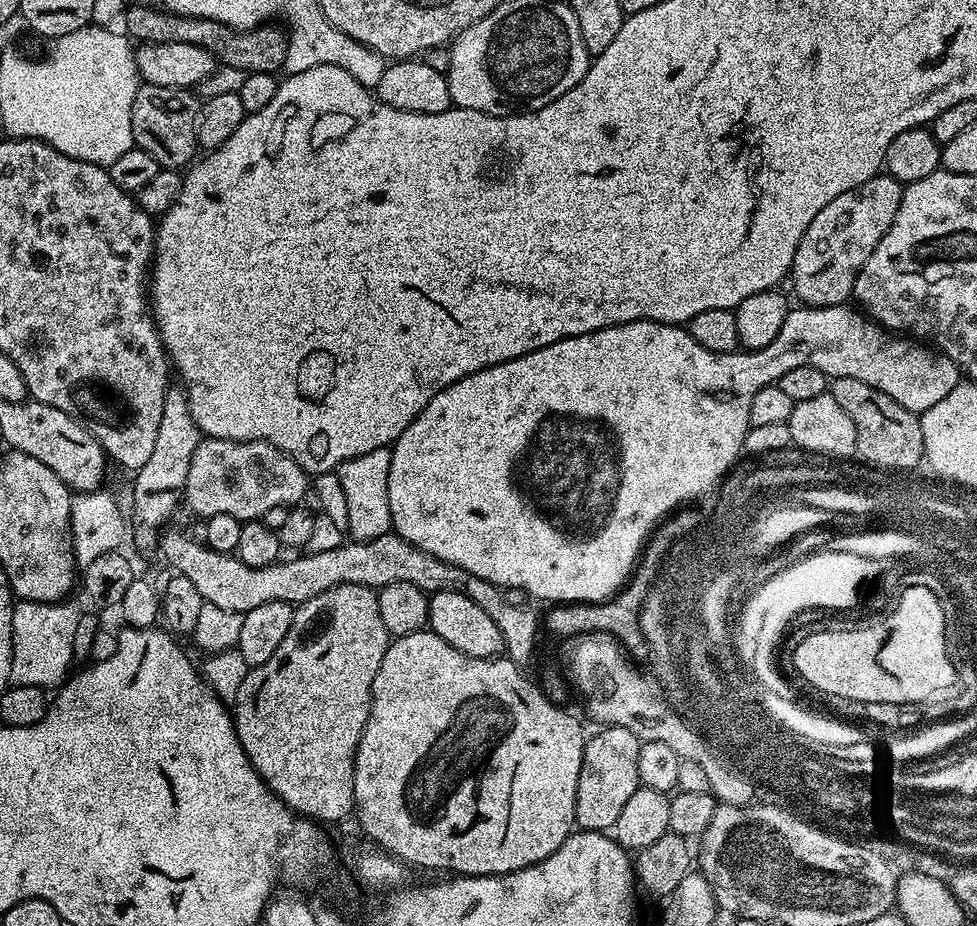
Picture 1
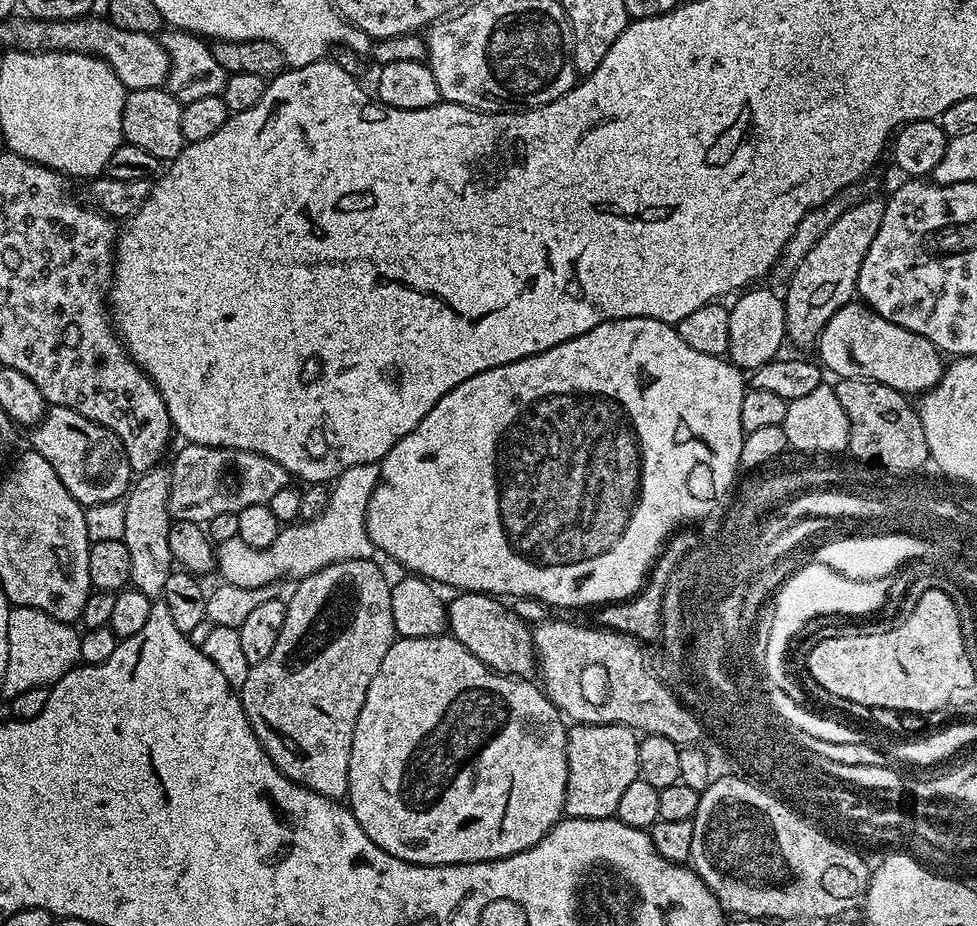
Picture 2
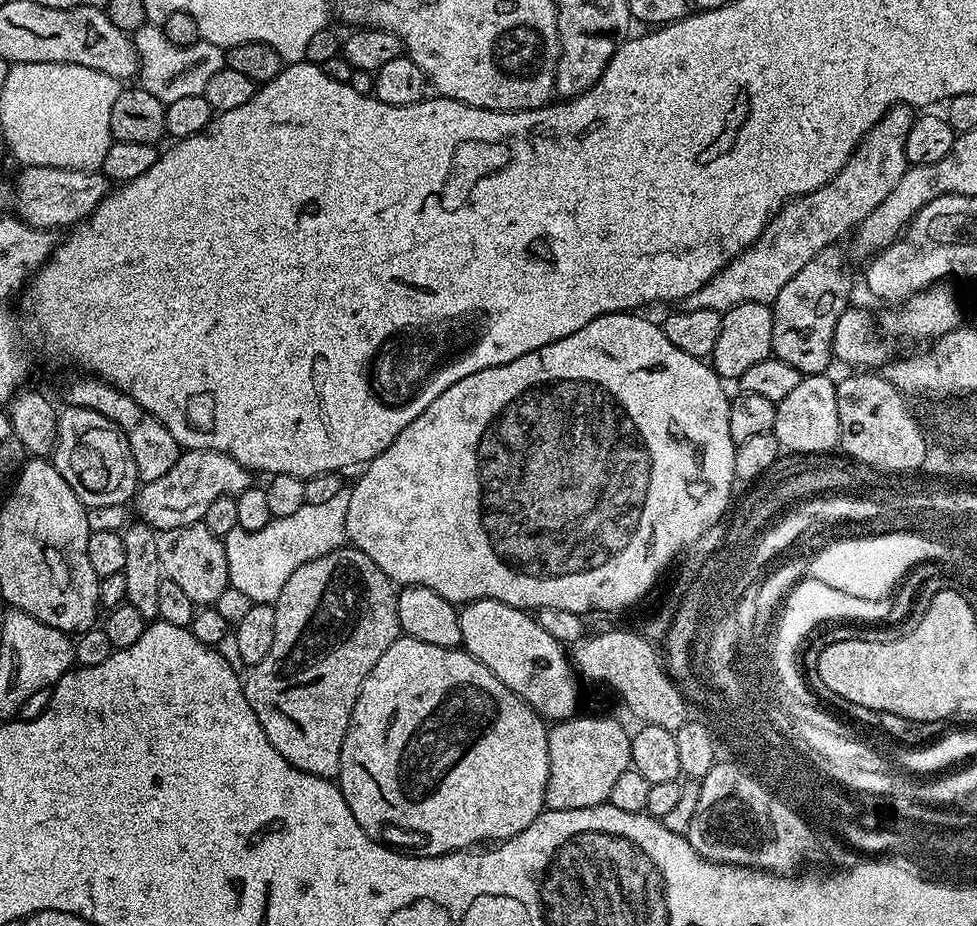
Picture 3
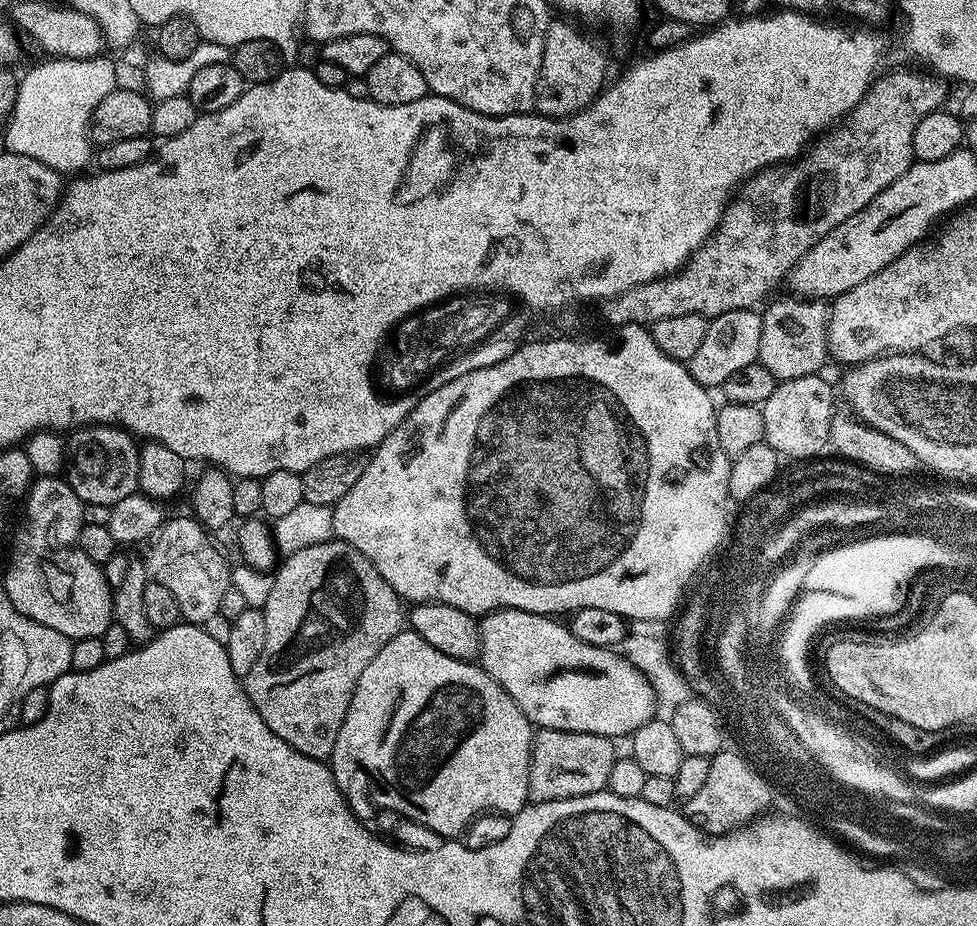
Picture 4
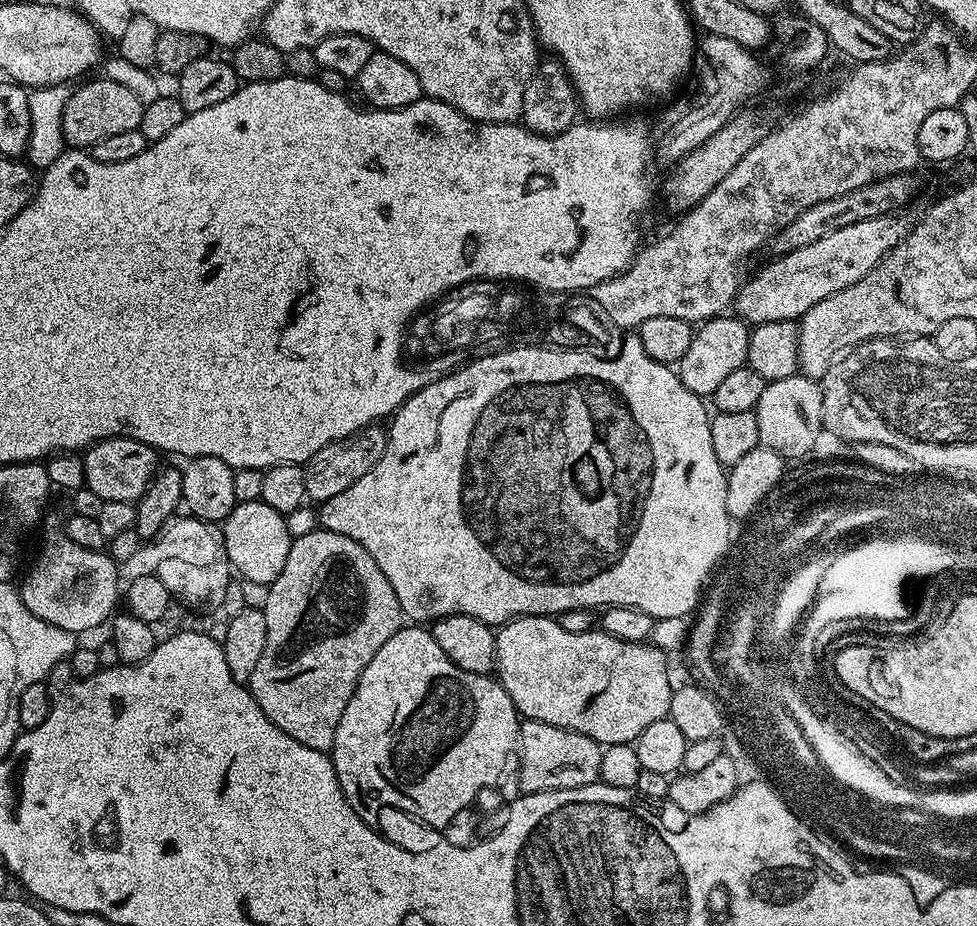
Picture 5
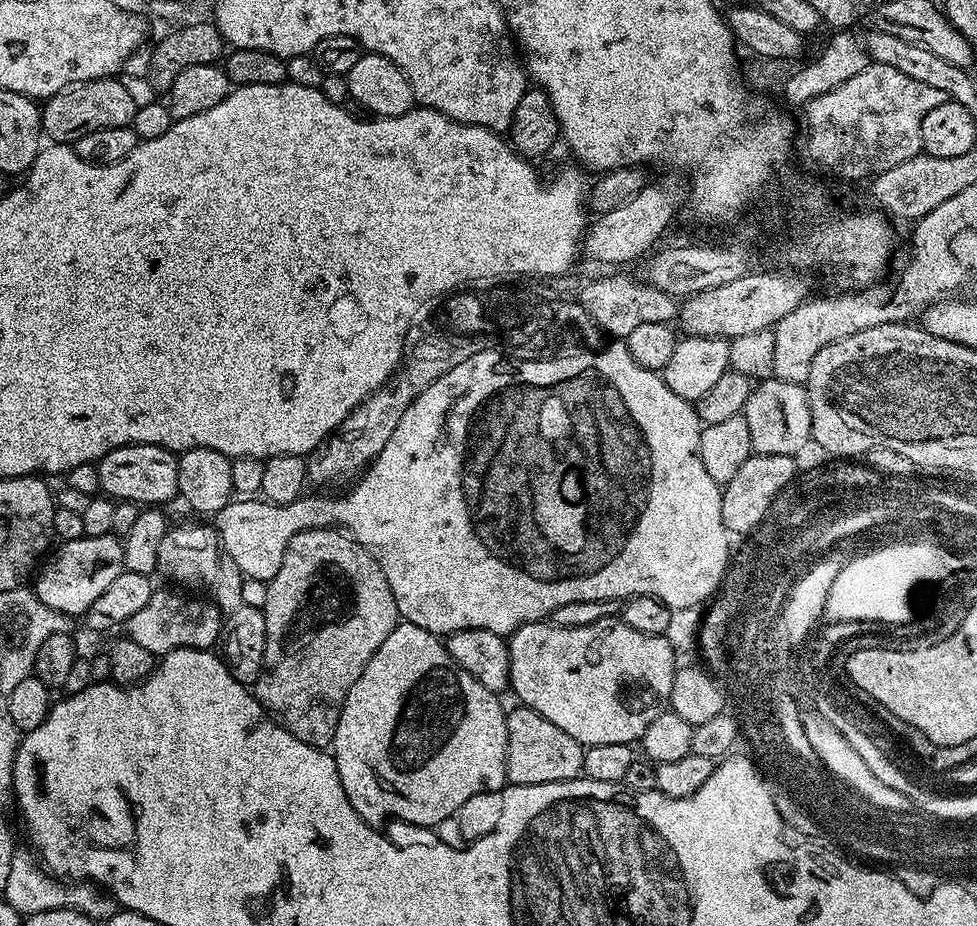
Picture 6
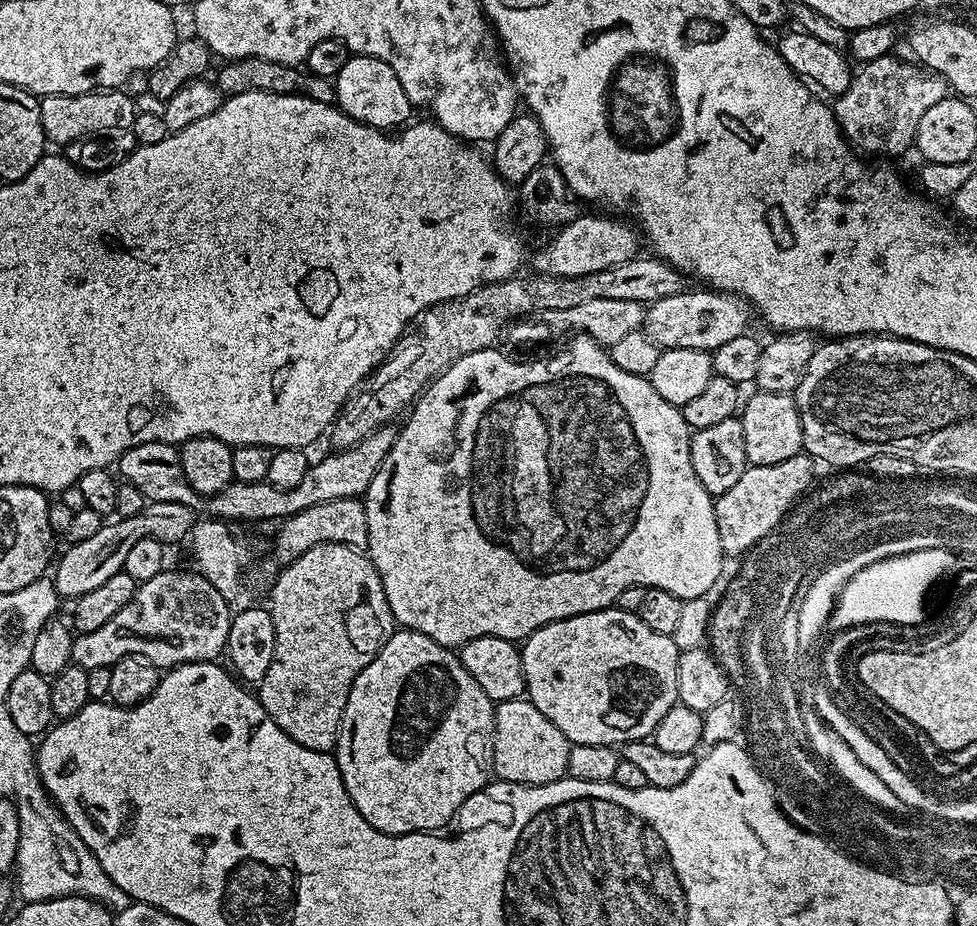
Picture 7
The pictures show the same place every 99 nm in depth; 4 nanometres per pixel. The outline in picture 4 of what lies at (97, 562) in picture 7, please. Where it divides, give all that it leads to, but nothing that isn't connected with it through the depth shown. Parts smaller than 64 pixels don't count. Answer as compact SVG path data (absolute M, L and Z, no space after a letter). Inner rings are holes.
M51 476L39 477L33 483L27 497L28 521L24 529L16 536L12 544L12 553L8 556L8 569L4 572L2 590L14 602L14 606L26 618L34 618L34 622L42 622L42 626L50 626L50 630L58 630L58 634L66 634L72 641L82 638L101 637L108 625L113 623L112 593L104 577L103 567L90 558L86 558L86 550L80 545L80 531L84 529L84 503L74 494L67 479Z

